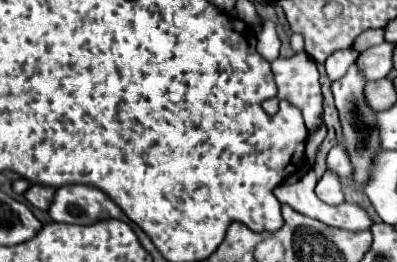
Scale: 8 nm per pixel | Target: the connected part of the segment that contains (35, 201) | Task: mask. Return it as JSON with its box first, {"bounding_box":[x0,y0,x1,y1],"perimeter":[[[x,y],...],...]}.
{"bounding_box":[25,185,55,211],"perimeter":[[[31,185],[31,187],[25,191],[25,199],[27,199],[33,207],[37,207],[37,209],[41,209],[41,211],[47,211],[49,205],[51,205],[51,201],[53,201],[53,193],[55,193],[53,187]]]}

